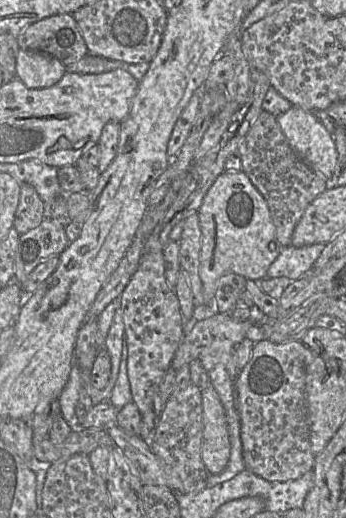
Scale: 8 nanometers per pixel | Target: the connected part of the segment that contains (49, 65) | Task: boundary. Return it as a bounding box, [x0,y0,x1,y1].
[16,50,67,89]

